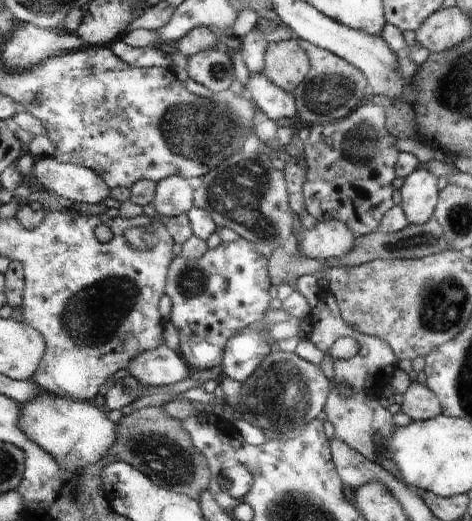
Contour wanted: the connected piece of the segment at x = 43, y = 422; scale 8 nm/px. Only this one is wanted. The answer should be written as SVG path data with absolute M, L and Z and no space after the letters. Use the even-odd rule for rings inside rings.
M48 393L23 404L23 429L43 449L53 454L66 469L78 471L97 463L110 451L117 426L107 419L104 411L89 402L59 399Z

